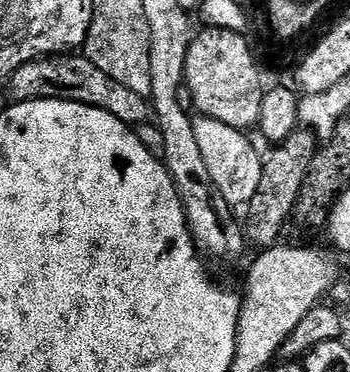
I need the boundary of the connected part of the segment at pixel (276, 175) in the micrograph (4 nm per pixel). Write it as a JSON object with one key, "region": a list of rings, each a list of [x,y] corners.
{"region":[[[296,130],[285,142],[270,149],[271,153],[266,153],[263,165],[261,166],[261,182],[257,185],[257,194],[245,205],[247,212],[247,224],[245,220],[245,236],[248,241],[259,244],[260,249],[270,248],[280,243],[283,227],[286,226],[287,220],[292,219],[295,203],[301,194],[301,186],[305,182],[305,174],[309,174],[309,166],[313,166],[313,158],[317,151],[317,137],[310,130]]]}

